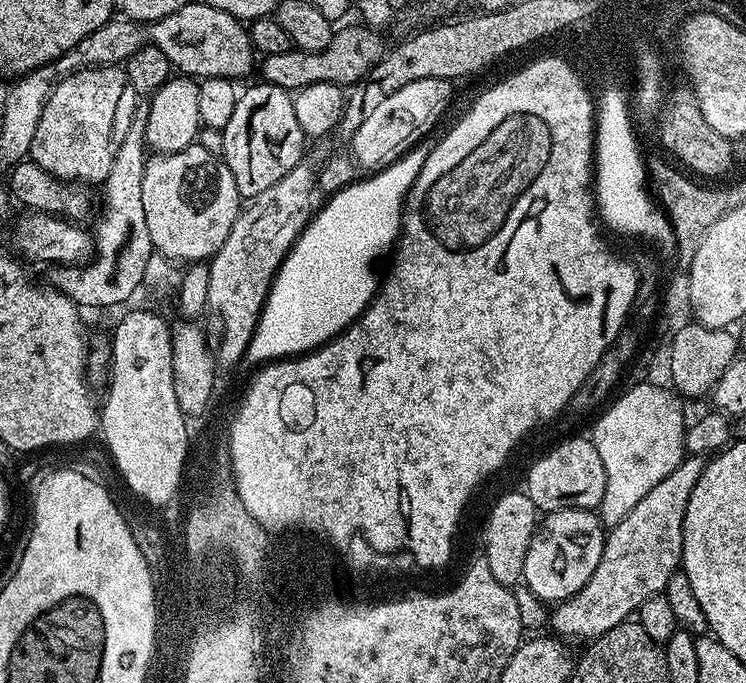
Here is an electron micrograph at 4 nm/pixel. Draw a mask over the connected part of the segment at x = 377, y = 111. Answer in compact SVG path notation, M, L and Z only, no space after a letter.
M418 78L418 82L409 82L402 86L402 90L394 90L390 98L375 101L365 111L362 126L358 126L356 133L350 137L350 156L357 169L379 170L387 164L396 164L403 152L410 151L423 136L435 130L436 123L443 118L452 100L452 88L454 84L450 80Z

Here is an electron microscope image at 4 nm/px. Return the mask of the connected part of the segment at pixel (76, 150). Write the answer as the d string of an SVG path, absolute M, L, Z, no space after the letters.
M120 66L84 68L59 80L48 95L42 118L38 118L31 160L57 180L103 185L114 163L118 140L112 131L128 87L127 71Z

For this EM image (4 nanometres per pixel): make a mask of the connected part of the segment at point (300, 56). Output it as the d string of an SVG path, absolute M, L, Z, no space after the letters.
M357 24L340 29L333 35L332 40L320 52L301 52L293 50L286 54L274 54L264 56L260 72L265 81L274 86L282 86L289 90L299 90L310 86L314 82L332 82L341 86L349 86L356 81L363 79L369 69L380 60L386 50L385 44L379 33L373 29Z

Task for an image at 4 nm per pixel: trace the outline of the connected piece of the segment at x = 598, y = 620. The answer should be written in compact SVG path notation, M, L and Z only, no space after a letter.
M685 455L681 464L658 482L622 522L607 529L604 553L586 586L571 600L557 603L556 613L551 613L550 628L552 624L551 631L557 637L568 642L597 640L606 630L614 630L614 626L639 613L646 598L663 593L666 582L670 582L684 559L686 502L690 502L690 494L698 486L705 463L704 456Z

